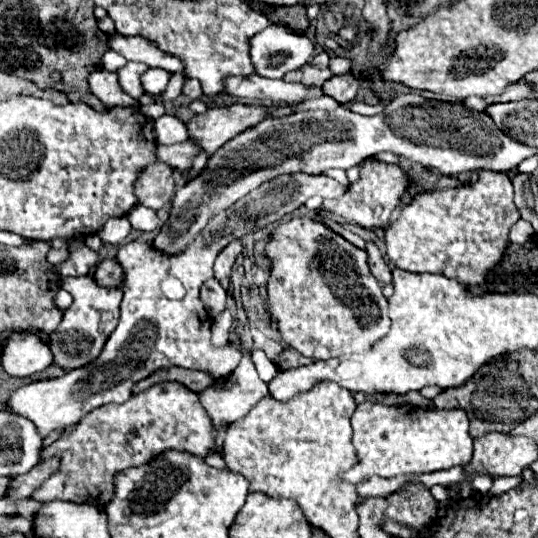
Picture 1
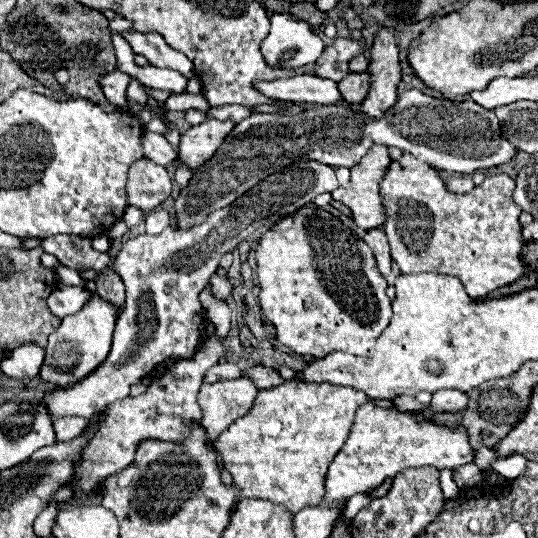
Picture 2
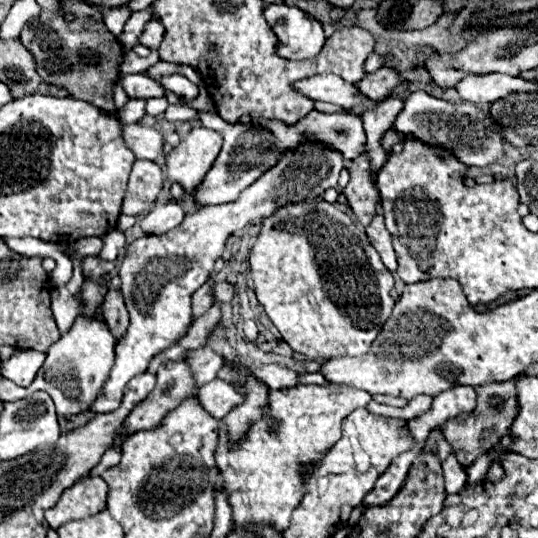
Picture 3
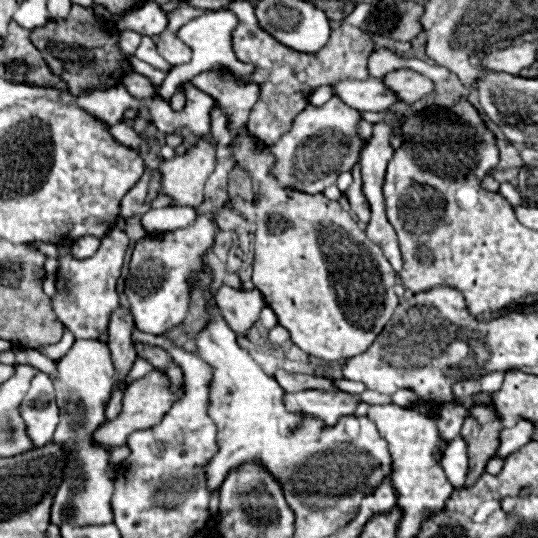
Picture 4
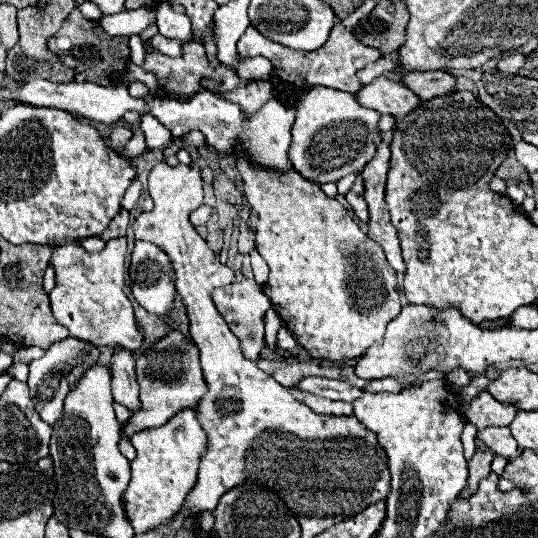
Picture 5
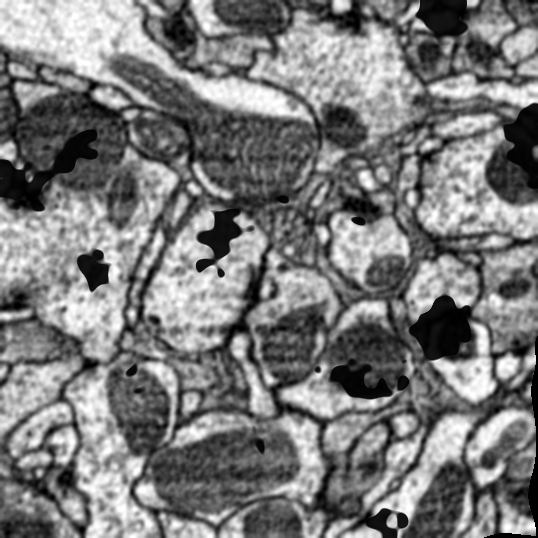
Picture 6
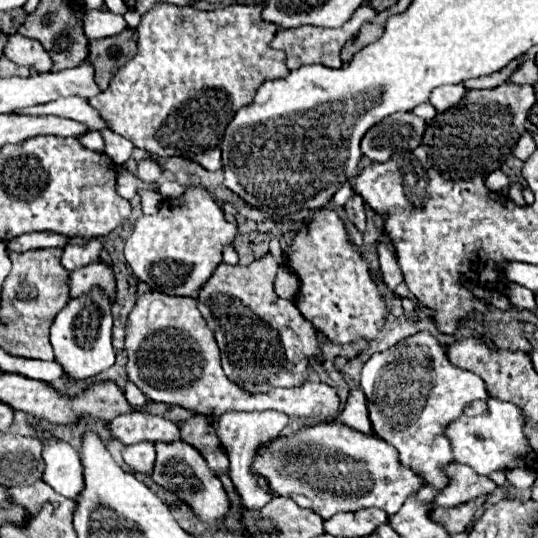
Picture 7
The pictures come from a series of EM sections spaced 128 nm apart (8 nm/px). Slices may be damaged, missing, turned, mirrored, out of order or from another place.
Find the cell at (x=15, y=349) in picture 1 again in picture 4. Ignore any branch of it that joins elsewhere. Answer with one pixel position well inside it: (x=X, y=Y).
(x=11, y=439)

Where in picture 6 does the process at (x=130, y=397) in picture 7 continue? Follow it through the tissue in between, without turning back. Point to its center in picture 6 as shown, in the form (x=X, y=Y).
(x=339, y=435)

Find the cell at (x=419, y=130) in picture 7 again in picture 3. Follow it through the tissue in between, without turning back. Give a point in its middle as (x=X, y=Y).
(x=160, y=273)

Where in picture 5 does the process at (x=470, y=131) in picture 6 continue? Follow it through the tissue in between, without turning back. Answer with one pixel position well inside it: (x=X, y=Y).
(x=120, y=135)

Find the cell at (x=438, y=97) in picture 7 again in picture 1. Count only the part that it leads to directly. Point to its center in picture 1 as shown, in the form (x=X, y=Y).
(x=256, y=87)

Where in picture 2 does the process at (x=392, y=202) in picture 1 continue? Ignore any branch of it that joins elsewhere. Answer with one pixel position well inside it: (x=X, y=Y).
(x=362, y=196)

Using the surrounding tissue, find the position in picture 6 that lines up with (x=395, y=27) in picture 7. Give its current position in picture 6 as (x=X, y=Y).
(x=142, y=27)

